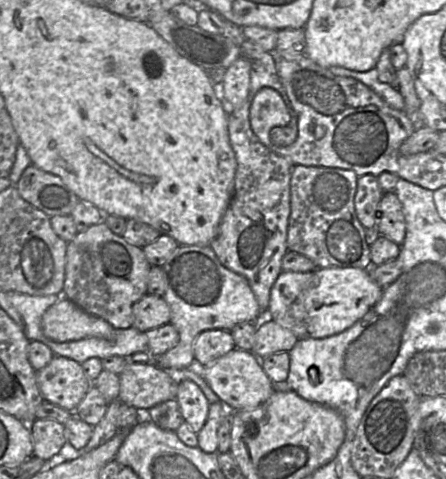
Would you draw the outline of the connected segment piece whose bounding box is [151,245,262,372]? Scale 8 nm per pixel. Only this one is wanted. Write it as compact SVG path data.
M180 245L161 266L166 276L166 291L162 296L170 307L170 322L179 333L179 341L167 352L152 356L151 363L168 372L177 372L195 362L194 342L205 330L231 331L240 322L255 322L262 310L248 280L221 264L210 246Z

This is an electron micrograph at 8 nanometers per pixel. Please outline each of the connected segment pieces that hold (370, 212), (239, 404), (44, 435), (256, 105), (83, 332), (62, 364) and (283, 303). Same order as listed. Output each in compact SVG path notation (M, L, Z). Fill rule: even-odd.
M372 174L359 176L354 205L357 217L365 228L377 226L378 205L384 195L378 177Z
M235 348L200 370L215 394L234 411L254 409L266 402L276 390L262 367L261 359L252 351Z
M35 419L27 423L33 441L33 456L45 461L60 453L67 443L64 425L55 420Z
M270 87L261 88L253 98L250 107L250 125L260 142L270 150L281 147L274 144L270 131L274 127L288 125L290 116L280 94Z
M63 295L44 312L41 327L44 335L55 342L89 337L113 340L116 333L108 322L88 314Z
M54 356L42 369L36 371L36 382L45 401L74 412L93 383L85 375L81 364Z
M326 267L315 268L309 272L291 272L282 271L274 282L271 293L270 302L267 310L267 316L283 327L290 330L298 339L302 338L325 338L345 331L360 320L381 298L383 289L371 277L367 269L354 268L354 267Z

